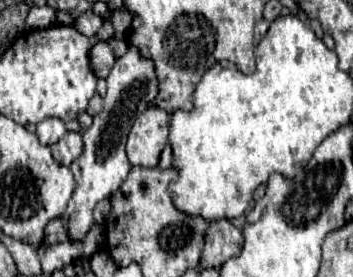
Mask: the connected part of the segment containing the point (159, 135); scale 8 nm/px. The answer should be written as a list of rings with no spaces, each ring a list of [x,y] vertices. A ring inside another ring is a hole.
[[[148,106],[146,112],[134,120],[126,142],[126,154],[132,166],[158,166],[160,154],[168,144],[168,126],[170,114],[156,106]]]

